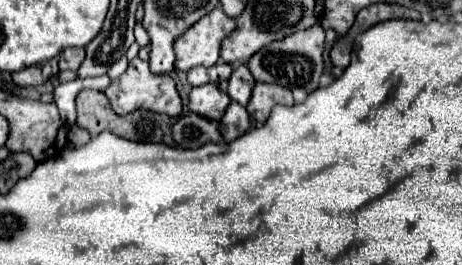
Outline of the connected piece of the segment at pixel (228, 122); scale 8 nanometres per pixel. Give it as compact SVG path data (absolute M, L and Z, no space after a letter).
M231 102L225 116L221 118L221 132L223 136L227 136L227 132L231 132L233 136L239 136L241 132L247 132L251 128L251 116L249 112L239 104L239 102Z

